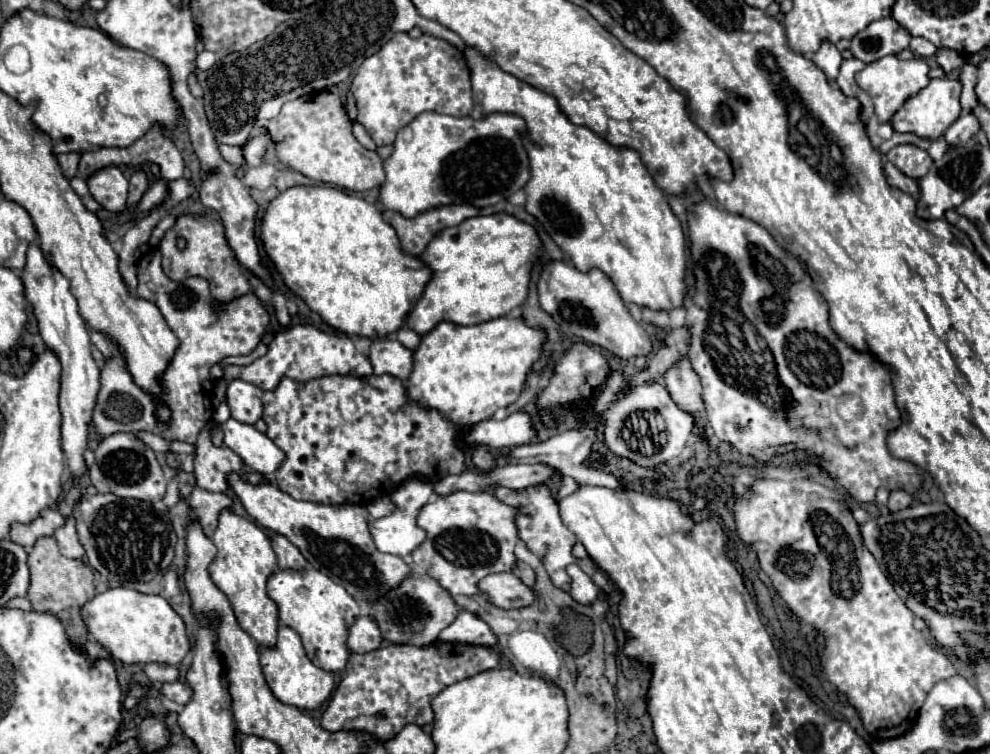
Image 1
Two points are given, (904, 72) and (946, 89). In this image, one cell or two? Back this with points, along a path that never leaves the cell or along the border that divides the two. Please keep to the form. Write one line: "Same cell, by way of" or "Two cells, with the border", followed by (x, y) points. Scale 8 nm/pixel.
Two cells, with the border (890, 122), (894, 114), (904, 105), (904, 102), (918, 94), (922, 88), (926, 88), (931, 79)

